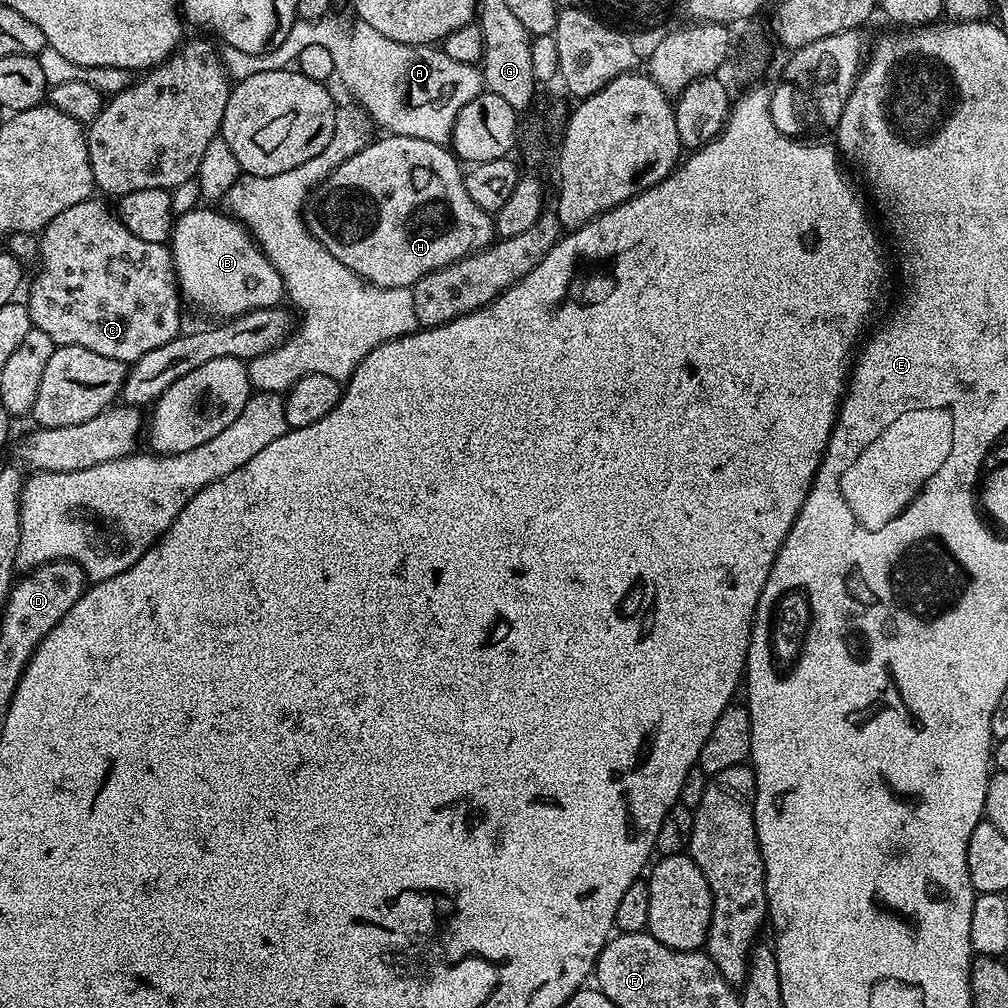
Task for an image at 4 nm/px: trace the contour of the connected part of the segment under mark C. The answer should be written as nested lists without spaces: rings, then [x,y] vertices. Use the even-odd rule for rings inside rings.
[[[89,198],[70,206],[70,210],[62,210],[58,218],[54,218],[39,233],[40,254],[38,265],[40,269],[36,272],[36,277],[32,280],[32,289],[28,292],[26,303],[28,313],[32,319],[33,328],[42,330],[45,334],[50,334],[50,338],[58,346],[82,346],[86,350],[94,350],[94,354],[102,354],[102,358],[114,358],[122,362],[125,366],[131,365],[142,354],[150,354],[150,350],[158,350],[158,346],[166,346],[175,336],[181,335],[180,328],[180,308],[182,309],[182,297],[180,294],[180,283],[176,280],[176,267],[172,257],[172,249],[168,244],[158,242],[146,242],[134,234],[120,221],[119,215],[112,212],[97,198]]]

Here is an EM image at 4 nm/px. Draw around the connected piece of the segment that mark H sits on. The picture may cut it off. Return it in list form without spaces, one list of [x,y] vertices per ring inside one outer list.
[[[384,134],[381,137],[342,162],[342,166],[316,185],[306,201],[304,225],[342,266],[379,289],[411,288],[426,274],[450,266],[493,243],[493,217],[466,194],[465,169],[445,145],[409,136]]]

